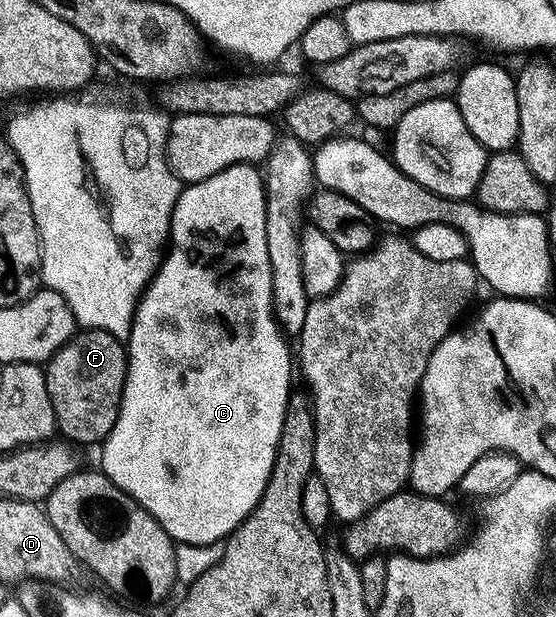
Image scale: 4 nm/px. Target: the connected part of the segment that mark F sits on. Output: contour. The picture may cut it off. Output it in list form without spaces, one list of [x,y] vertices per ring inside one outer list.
[[[103,328],[76,331],[71,340],[46,361],[45,371],[58,435],[75,446],[102,445],[117,422],[127,381],[127,349],[124,341]]]

